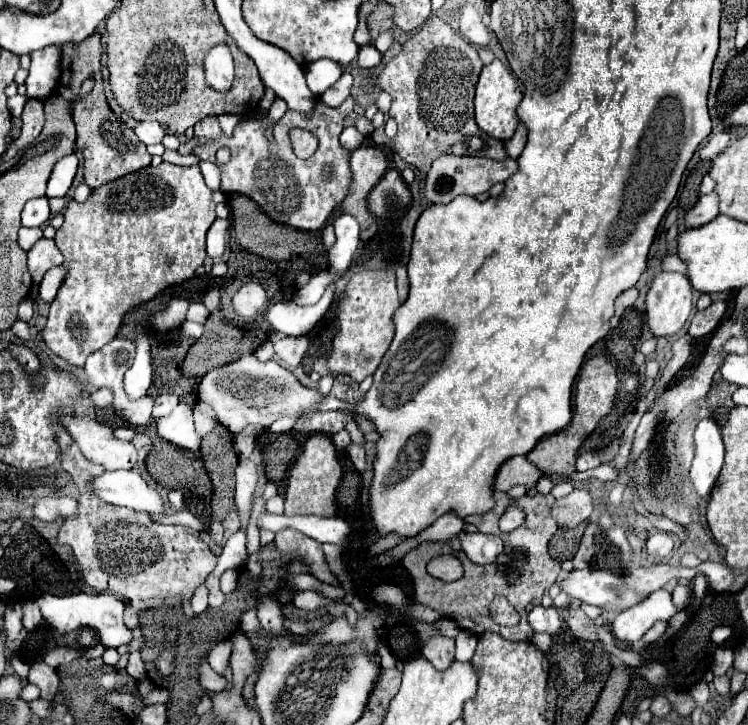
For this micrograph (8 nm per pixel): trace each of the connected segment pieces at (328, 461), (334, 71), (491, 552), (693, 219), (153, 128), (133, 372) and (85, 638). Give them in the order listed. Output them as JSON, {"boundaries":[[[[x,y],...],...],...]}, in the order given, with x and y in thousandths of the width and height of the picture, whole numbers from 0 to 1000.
{"boundaries":[[[[418,599],[408,615],[402,629],[389,646],[386,654],[386,668],[381,679],[381,712],[394,712],[394,709],[421,709],[421,712],[451,712],[451,690],[448,679],[451,670],[456,668],[456,640],[451,634],[448,615],[437,599]]],[[[421,83],[416,91],[408,94],[410,119],[421,132],[429,132],[432,124],[443,121],[456,102],[459,102],[456,91],[451,91],[451,86],[443,83]]],[[[616,734],[611,745],[632,778],[656,778],[672,761],[672,745],[667,739],[643,734]]],[[[945,268],[945,270],[937,270],[929,284],[924,284],[916,295],[916,314],[934,314],[934,312],[943,312],[945,306],[951,306],[959,295],[961,295],[961,276],[956,268]]],[[[186,168],[180,185],[191,199],[213,199],[223,182],[213,168]]],[[[183,491],[178,505],[166,517],[164,537],[172,549],[186,550],[197,543],[202,521],[205,521],[205,508],[199,491]]],[[[106,869],[106,874],[103,874],[103,894],[116,897],[116,894],[122,894],[127,888],[132,888],[132,883],[127,880],[127,874],[122,874],[122,869]]]]}

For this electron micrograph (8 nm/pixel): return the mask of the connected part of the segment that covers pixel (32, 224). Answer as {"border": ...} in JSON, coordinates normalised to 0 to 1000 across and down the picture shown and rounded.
{"border":[[[47,273],[47,276],[39,276],[31,287],[31,295],[28,295],[28,309],[31,312],[39,312],[39,314],[49,314],[49,312],[57,312],[68,298],[68,290],[66,290],[66,279],[63,273]]]}

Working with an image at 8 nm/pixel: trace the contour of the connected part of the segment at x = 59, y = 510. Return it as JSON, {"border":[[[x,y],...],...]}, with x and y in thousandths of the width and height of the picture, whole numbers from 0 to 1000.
{"border":[[[63,684],[47,692],[44,698],[44,712],[60,720],[68,720],[74,714],[92,714],[98,712],[103,703],[103,692],[100,687],[92,684]]]}

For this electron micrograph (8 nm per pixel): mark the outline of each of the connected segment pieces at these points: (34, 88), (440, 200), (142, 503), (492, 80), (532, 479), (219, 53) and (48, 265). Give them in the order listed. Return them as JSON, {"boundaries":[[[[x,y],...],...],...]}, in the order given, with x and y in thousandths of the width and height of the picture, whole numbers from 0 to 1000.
{"boundaries":[[[[57,66],[52,72],[44,72],[39,105],[33,110],[36,135],[63,138],[63,132],[71,132],[79,102],[79,66]]],[[[587,215],[579,223],[579,229],[568,246],[566,270],[579,281],[600,281],[614,268],[638,270],[638,268],[654,265],[654,259],[659,254],[675,251],[678,246],[683,246],[683,240],[689,240],[689,234],[691,234],[689,218],[662,223],[656,218],[635,218],[635,215]]],[[[140,651],[138,657],[127,659],[122,673],[132,687],[138,687],[146,695],[167,698],[180,706],[194,706],[199,712],[221,712],[223,701],[207,673],[199,670],[199,665],[183,654],[175,651]]],[[[659,83],[654,91],[646,91],[640,113],[638,113],[638,130],[635,130],[635,168],[638,168],[638,174],[648,185],[678,196],[694,174],[691,146],[697,141],[697,132],[699,132],[699,124],[697,124],[694,110],[670,83]]],[[[689,629],[680,632],[680,637],[670,640],[670,648],[664,648],[664,657],[659,662],[659,676],[678,679],[689,668],[699,668],[710,673],[723,657],[726,657],[723,648],[715,640],[705,637],[702,629]]],[[[303,62],[285,65],[273,84],[277,116],[287,124],[303,124],[313,110],[313,86]]],[[[55,328],[44,337],[44,342],[36,348],[39,350],[39,375],[44,381],[44,392],[52,394],[57,378],[68,372],[71,367],[79,367],[84,361],[84,350],[79,348],[74,331]]]]}

